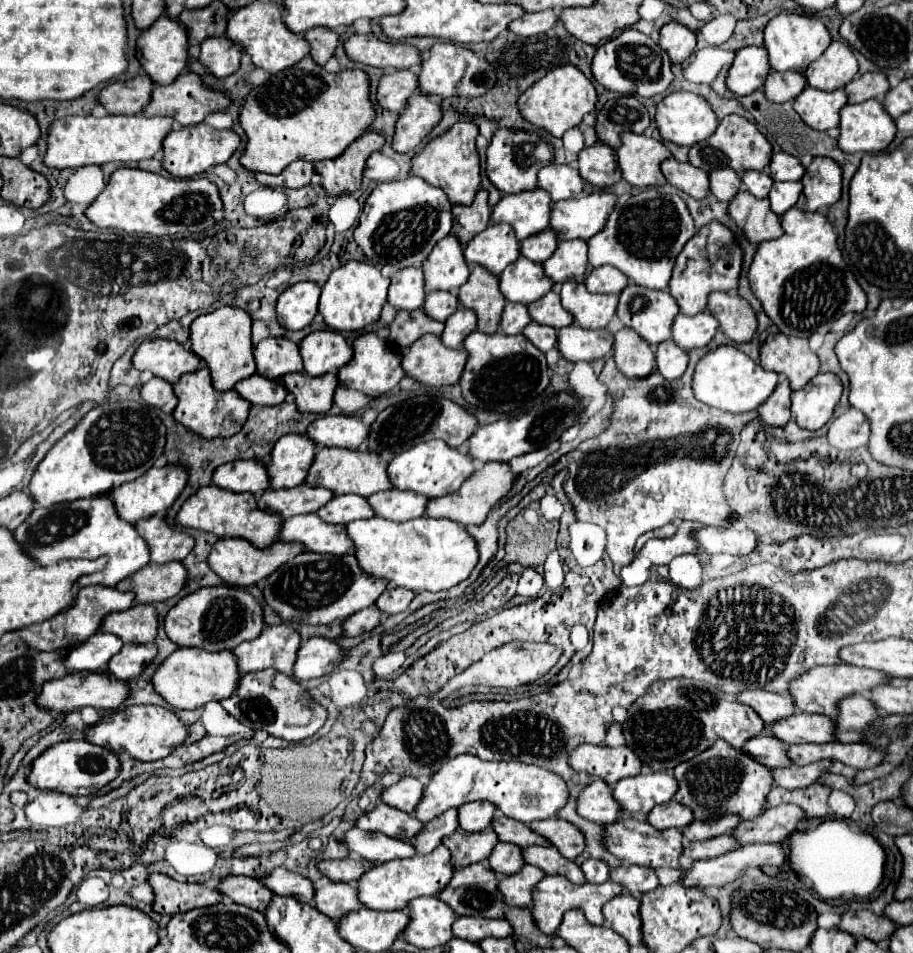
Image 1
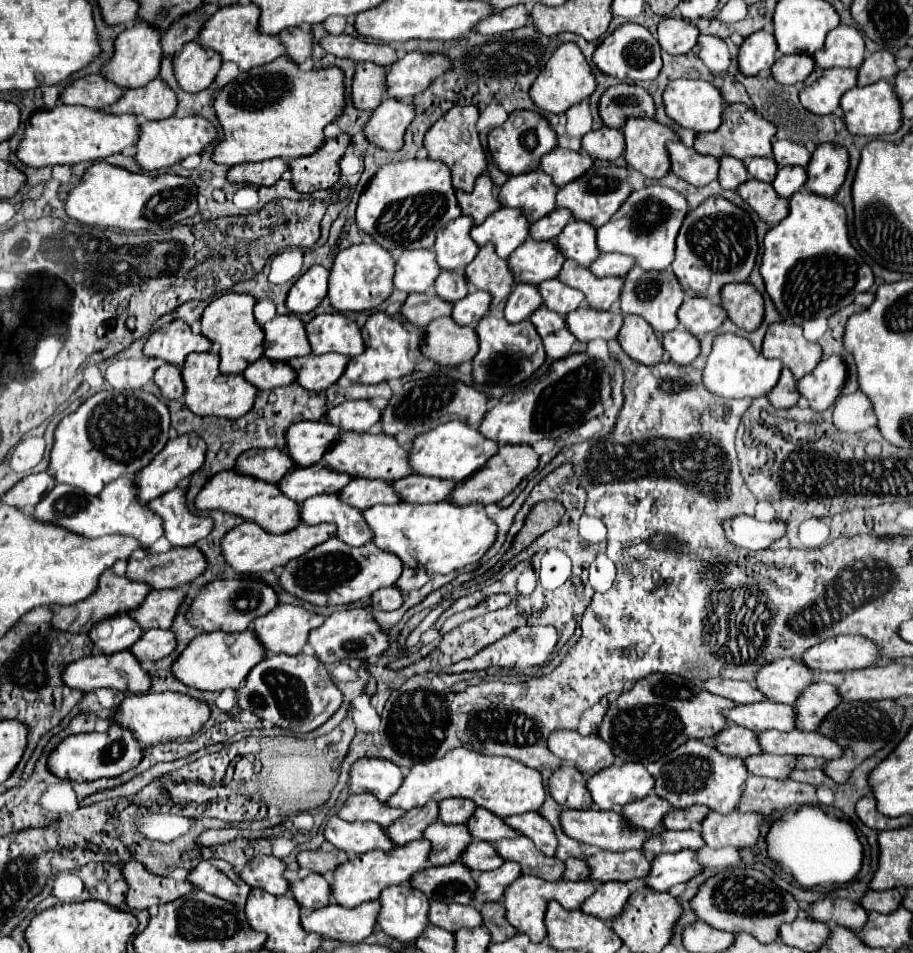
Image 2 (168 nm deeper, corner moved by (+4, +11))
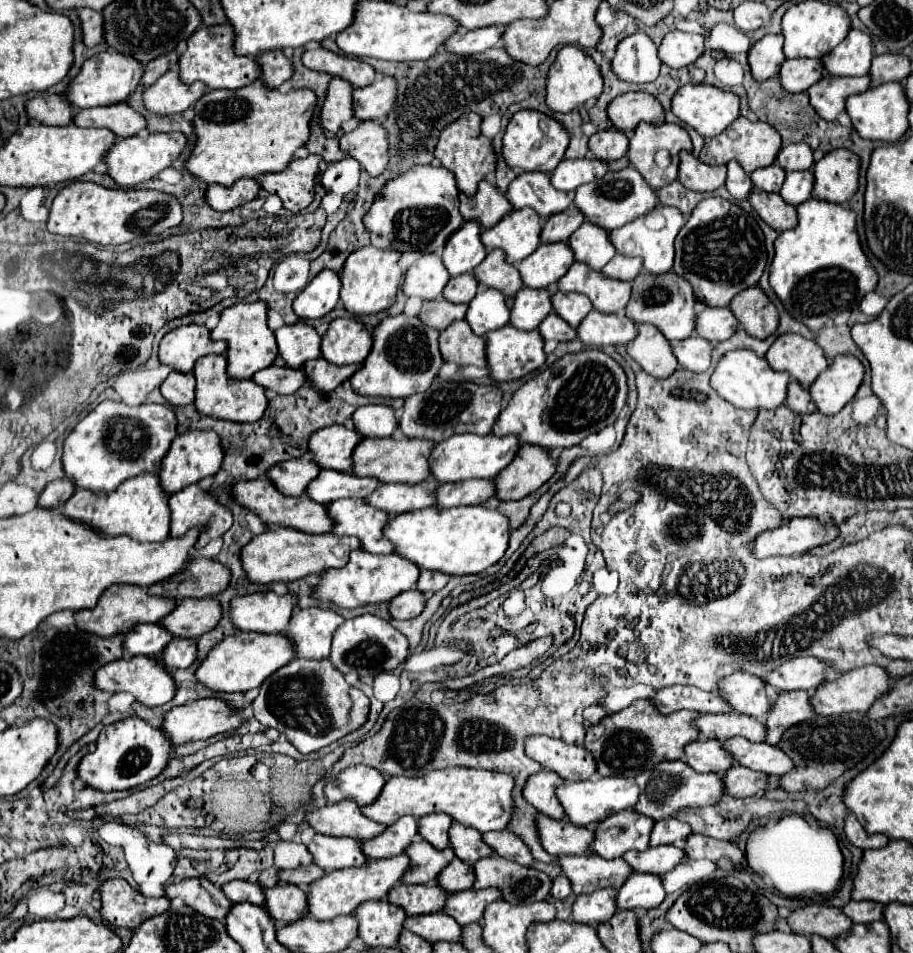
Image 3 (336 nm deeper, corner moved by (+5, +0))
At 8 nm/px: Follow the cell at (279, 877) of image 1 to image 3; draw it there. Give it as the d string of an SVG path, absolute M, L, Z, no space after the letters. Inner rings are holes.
M231 880L231 882L223 884L223 892L235 904L239 904L239 902L251 902L251 904L261 906L263 904L263 892L265 892L265 888L259 882Z

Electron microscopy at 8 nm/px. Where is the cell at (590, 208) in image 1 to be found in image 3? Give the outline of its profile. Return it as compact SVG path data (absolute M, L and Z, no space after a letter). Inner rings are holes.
M627 166L625 170L607 172L607 176L603 176L601 180L579 186L575 190L573 206L577 206L579 212L583 212L583 216L591 224L597 224L605 230L615 230L623 224L633 222L635 218L643 216L643 212L649 212L653 206L657 206L657 196L655 190L645 184L643 176L633 166Z

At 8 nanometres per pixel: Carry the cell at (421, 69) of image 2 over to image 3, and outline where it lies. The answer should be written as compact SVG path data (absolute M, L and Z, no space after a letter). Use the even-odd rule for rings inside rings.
M381 76L367 88L357 88L353 98L357 120L383 122L387 118L387 112L391 112L391 108L395 106L397 80L391 76Z

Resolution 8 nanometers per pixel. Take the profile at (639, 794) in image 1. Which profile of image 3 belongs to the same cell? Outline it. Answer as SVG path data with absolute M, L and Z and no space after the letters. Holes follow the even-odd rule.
M597 776L597 778L585 780L585 782L559 786L557 798L559 798L561 806L565 808L569 820L573 824L593 826L599 820L603 820L603 816L611 816L611 812L633 808L639 802L639 786L635 784L633 778L615 778L615 776L603 778L603 776Z

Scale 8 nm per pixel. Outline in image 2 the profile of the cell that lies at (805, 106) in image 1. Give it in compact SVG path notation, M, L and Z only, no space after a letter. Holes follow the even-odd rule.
M820 69L810 75L800 91L800 103L804 109L816 115L830 115L838 109L840 97L856 87L858 69ZM814 77L814 81L812 81Z

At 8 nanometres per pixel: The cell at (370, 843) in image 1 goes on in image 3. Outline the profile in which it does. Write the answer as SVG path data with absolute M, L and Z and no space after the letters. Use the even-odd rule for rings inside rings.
M315 834L307 844L307 850L313 854L315 864L319 864L327 872L337 868L363 866L367 862L367 858L363 858L361 842L355 838L331 838Z

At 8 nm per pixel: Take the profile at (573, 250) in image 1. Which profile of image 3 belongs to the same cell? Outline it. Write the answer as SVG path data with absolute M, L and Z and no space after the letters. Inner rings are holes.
M587 220L571 234L569 246L575 260L587 264L591 270L601 270L615 256L615 248L609 242L609 232Z

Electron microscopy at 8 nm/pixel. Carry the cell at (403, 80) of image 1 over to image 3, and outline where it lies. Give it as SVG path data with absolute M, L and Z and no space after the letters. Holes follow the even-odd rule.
M341 78L331 80L327 100L321 110L321 126L325 130L337 134L341 130L341 124L353 118L353 114L355 114L355 112L351 112L353 92L355 90L351 88L351 84L347 84L347 80L341 80Z

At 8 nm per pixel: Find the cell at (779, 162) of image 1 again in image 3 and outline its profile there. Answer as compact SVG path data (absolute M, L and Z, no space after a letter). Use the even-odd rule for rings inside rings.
M791 144L779 150L777 154L777 164L785 170L785 172L793 172L793 170L809 170L813 166L813 152L807 144Z

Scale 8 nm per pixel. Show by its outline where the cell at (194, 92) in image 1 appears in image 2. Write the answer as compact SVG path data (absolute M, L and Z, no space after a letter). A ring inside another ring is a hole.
M154 79L144 87L124 91L122 97L108 109L112 115L134 113L144 119L166 119L172 117L174 111L176 95L160 79Z

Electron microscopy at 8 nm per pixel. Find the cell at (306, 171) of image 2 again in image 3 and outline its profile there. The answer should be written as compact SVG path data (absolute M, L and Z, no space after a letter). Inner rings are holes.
M309 154L303 160L293 160L283 172L263 174L257 178L263 190L277 194L283 200L283 206L291 212L301 212L313 202L315 178L319 172L321 156Z

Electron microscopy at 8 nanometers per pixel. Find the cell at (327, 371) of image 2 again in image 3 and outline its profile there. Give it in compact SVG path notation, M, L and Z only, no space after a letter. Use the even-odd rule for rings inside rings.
M323 358L309 360L307 364L303 364L307 380L311 382L313 388L319 388L319 392L323 392L323 394L333 392L333 388L337 388L347 378L351 378L351 374L355 374L357 368L361 368L361 364L335 366L335 364L329 364Z

